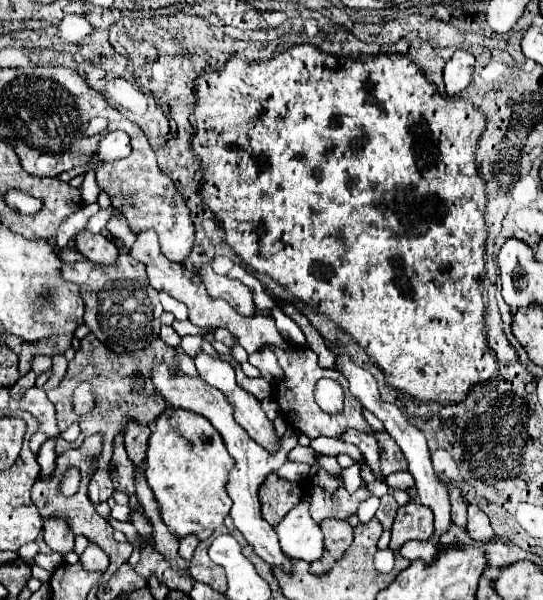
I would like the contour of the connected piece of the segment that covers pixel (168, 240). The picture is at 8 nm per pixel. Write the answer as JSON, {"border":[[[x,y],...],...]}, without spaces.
{"border":[[[148,139],[146,157],[134,157],[134,153],[131,152],[130,156],[116,160],[114,164],[102,163],[96,169],[96,181],[98,187],[112,199],[112,205],[126,215],[128,227],[134,235],[154,229],[160,237],[162,253],[170,261],[182,263],[188,257],[194,243],[194,225],[190,219],[190,211],[186,207],[184,197],[176,191],[174,183],[170,181],[170,177],[166,177],[160,171]]]}

